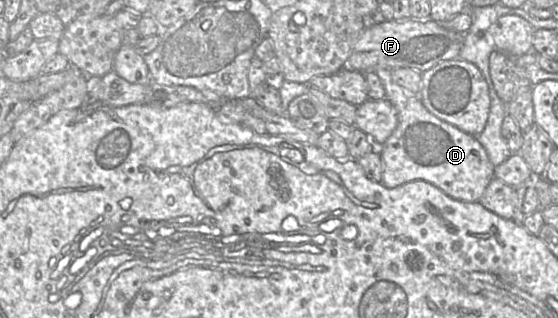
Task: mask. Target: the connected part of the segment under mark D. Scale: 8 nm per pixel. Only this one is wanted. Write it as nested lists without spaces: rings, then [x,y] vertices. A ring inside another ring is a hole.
[[[379,68],[376,74],[382,81],[388,99],[397,111],[398,123],[395,130],[378,146],[382,160],[382,179],[387,188],[423,181],[448,196],[466,202],[477,202],[495,177],[495,167],[485,148],[473,135],[461,131],[432,113],[422,104],[419,97],[407,92],[392,77],[392,70]]]

